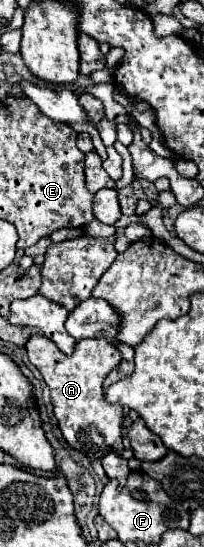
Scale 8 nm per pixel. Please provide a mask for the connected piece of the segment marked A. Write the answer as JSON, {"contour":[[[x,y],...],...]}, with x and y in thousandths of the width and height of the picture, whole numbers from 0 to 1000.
{"contour":[[[152,614],[123,636],[152,665],[181,669],[250,713],[260,757],[328,812],[417,830],[436,841],[495,841],[534,826],[593,830],[593,775],[613,753],[574,739],[505,735],[505,695],[583,669],[583,640],[515,622],[387,622],[368,644],[328,651],[240,618],[211,614]]]}

